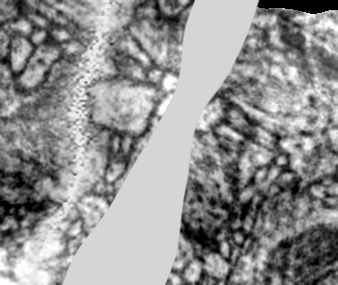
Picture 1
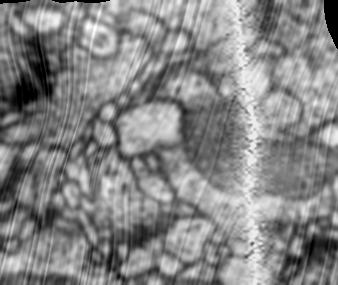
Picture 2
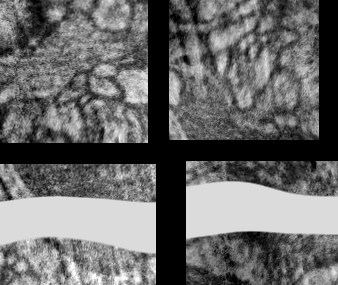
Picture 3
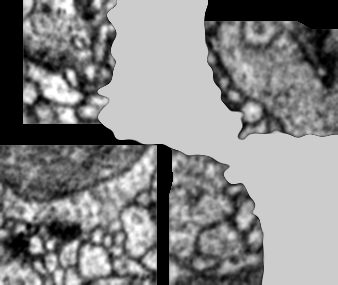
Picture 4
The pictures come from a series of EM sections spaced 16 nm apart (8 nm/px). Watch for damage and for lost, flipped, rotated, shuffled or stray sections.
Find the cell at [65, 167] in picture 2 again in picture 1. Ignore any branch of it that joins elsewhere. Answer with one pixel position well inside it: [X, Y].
[253, 156]

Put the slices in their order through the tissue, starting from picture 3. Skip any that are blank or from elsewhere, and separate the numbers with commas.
3, 4, 2, 1

